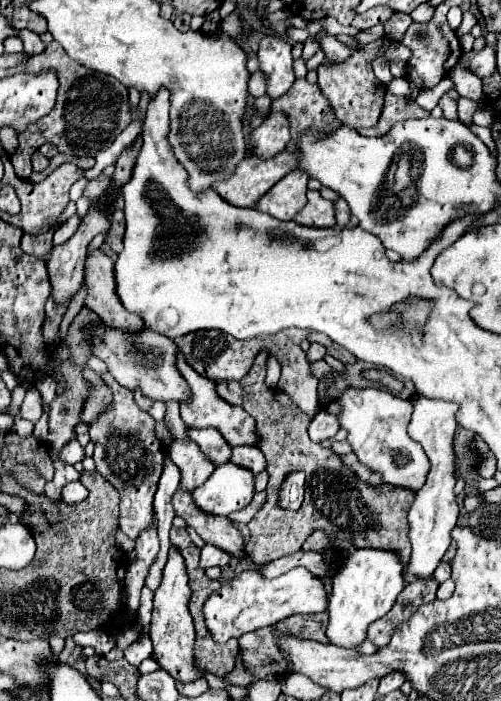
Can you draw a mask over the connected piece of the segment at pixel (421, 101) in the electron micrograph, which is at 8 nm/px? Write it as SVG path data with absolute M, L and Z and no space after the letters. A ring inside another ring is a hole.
M445 77L435 89L429 89L429 91L425 91L425 93L419 93L417 105L423 107L423 109L427 109L427 111L431 111L431 109L437 105L437 101L441 99L441 93L447 91L447 89L451 89L451 87L453 87L453 83Z

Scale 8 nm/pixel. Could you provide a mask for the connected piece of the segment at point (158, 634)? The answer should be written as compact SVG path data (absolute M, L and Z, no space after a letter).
M171 547L167 565L163 569L161 587L155 593L149 635L153 641L153 659L157 661L157 665L165 669L175 681L181 681L181 683L191 683L205 675L205 671L195 667L195 653L193 653L195 629L193 629L193 619L189 613L189 597L191 597L191 589L189 589L189 579L187 579L183 557L179 555L175 547Z

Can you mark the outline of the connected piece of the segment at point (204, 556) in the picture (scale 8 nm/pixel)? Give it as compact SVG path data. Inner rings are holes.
M205 545L201 549L201 567L203 569L207 569L207 567L225 567L229 559L231 559L229 553L225 553L223 549L217 549L213 545Z

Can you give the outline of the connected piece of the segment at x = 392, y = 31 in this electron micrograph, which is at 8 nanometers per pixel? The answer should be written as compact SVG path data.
M395 13L395 17L391 17L387 23L385 23L385 35L399 43L407 31L407 27L413 23L413 19L407 15L407 13Z

